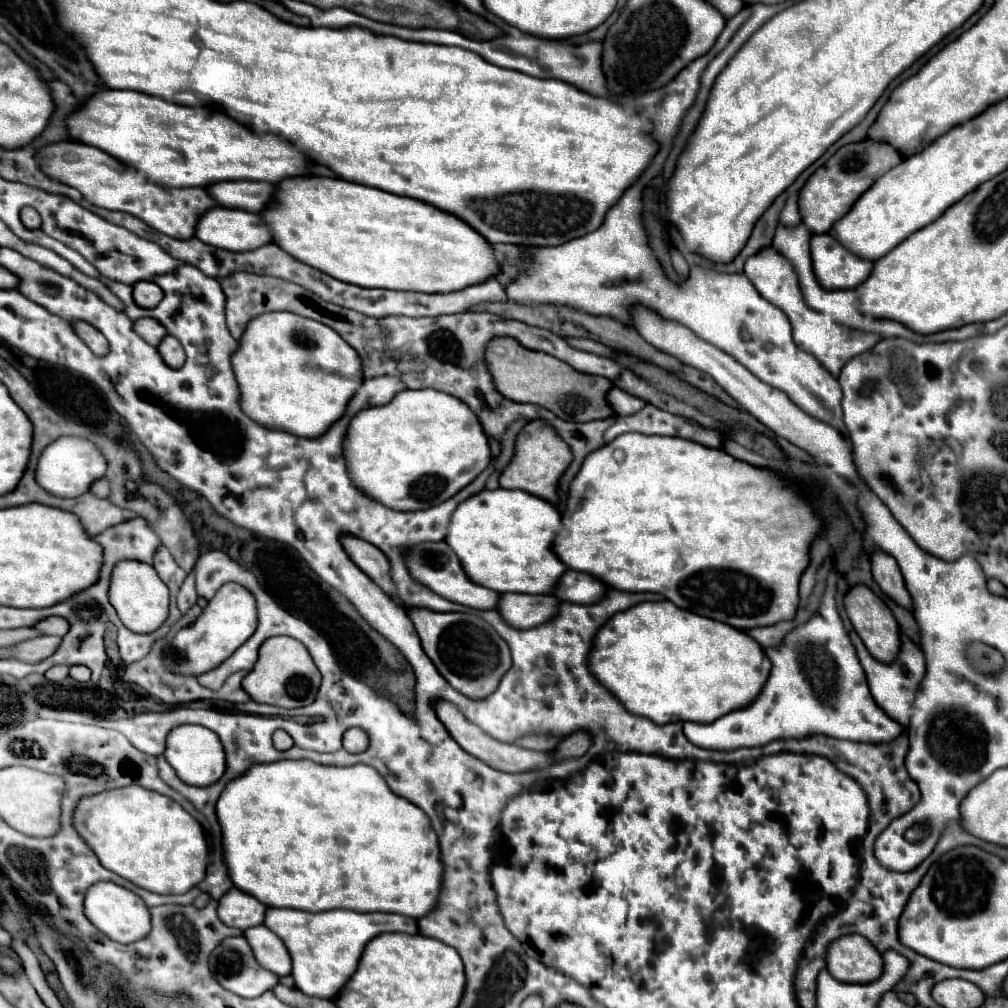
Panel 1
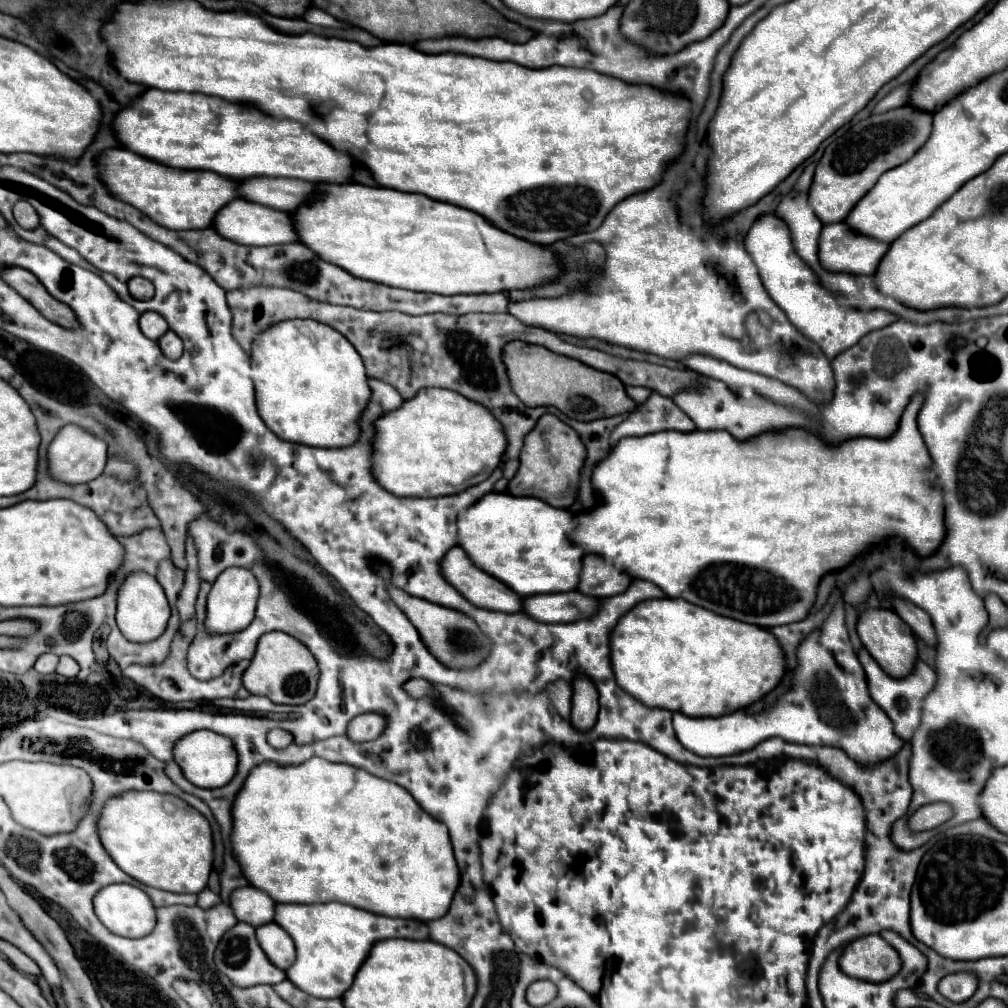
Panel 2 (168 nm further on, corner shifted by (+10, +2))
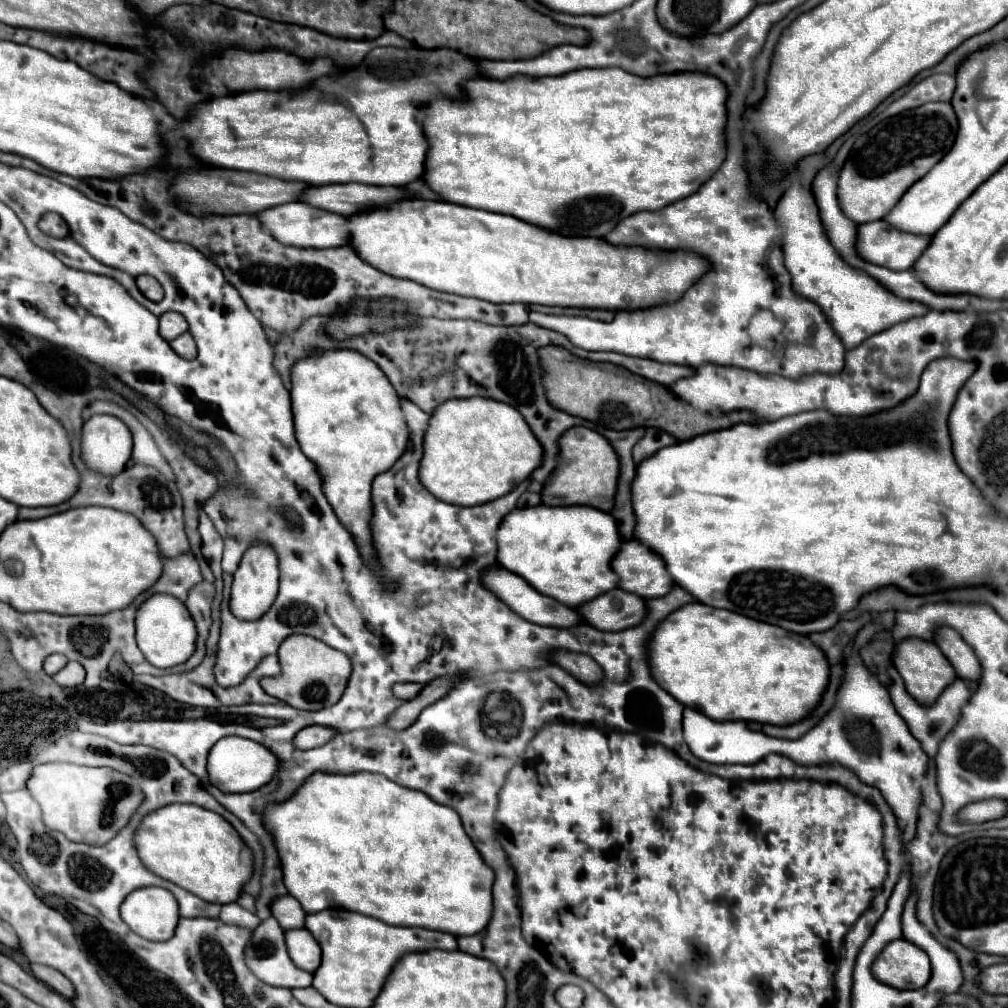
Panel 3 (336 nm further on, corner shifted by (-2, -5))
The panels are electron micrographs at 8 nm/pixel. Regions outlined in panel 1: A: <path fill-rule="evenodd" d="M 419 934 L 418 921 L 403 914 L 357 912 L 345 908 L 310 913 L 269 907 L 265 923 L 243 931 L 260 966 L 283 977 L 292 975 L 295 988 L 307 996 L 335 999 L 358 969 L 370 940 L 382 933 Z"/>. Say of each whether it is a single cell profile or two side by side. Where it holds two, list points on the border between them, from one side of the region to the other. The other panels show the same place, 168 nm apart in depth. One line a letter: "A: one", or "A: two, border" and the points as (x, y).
A: two, border (263, 924), (267, 925), (287, 947), (291, 958), (291, 973)

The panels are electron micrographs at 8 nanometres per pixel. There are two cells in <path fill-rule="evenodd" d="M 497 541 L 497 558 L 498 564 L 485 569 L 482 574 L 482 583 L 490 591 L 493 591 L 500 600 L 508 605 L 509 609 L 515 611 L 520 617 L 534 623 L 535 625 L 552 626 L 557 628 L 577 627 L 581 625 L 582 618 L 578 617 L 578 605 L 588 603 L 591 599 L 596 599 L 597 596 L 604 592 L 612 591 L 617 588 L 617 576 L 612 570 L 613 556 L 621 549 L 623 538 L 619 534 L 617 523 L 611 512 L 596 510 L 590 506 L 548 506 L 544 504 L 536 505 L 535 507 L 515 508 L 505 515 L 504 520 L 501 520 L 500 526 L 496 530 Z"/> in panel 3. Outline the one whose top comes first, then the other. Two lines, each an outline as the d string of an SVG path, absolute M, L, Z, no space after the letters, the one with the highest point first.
M548 506L515 508L505 515L496 530L498 564L507 571L520 575L532 584L536 591L556 599L567 607L578 608L604 592L617 588L617 576L612 570L613 556L621 549L623 538L611 512L596 510L590 506Z
M492 566L485 569L482 574L482 583L490 591L493 591L500 600L508 605L509 609L515 611L520 617L534 623L535 625L552 626L557 628L577 627L581 625L582 618L578 617L577 609L567 607L563 603L556 602L556 599L544 596L536 591L532 584L528 583L526 579L521 578L520 575L507 571L504 567Z

